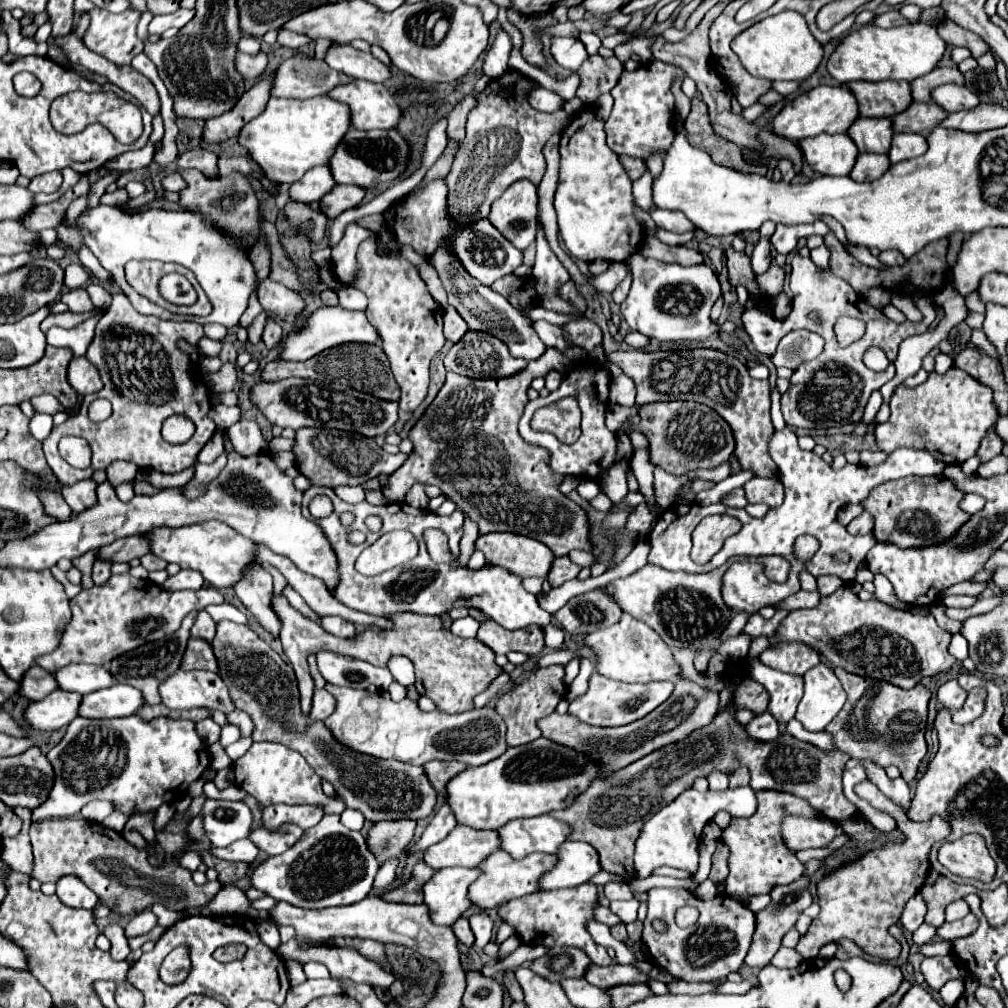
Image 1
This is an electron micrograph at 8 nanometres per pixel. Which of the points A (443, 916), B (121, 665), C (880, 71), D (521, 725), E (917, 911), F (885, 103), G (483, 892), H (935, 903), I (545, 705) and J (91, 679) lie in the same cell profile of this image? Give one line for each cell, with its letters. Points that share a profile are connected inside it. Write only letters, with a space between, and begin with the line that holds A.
A
B
C
D I
E
F
G
H
J

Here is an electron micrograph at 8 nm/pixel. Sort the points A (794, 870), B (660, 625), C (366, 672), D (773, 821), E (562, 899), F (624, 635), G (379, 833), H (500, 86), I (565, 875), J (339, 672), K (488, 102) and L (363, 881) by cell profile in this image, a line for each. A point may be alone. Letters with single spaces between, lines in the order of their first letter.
A D
B
C J
E
F
G
H K
I
L

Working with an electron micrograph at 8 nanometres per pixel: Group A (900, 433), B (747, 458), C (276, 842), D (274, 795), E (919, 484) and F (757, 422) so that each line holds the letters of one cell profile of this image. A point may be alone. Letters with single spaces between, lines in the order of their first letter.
A
B F
C
D
E

